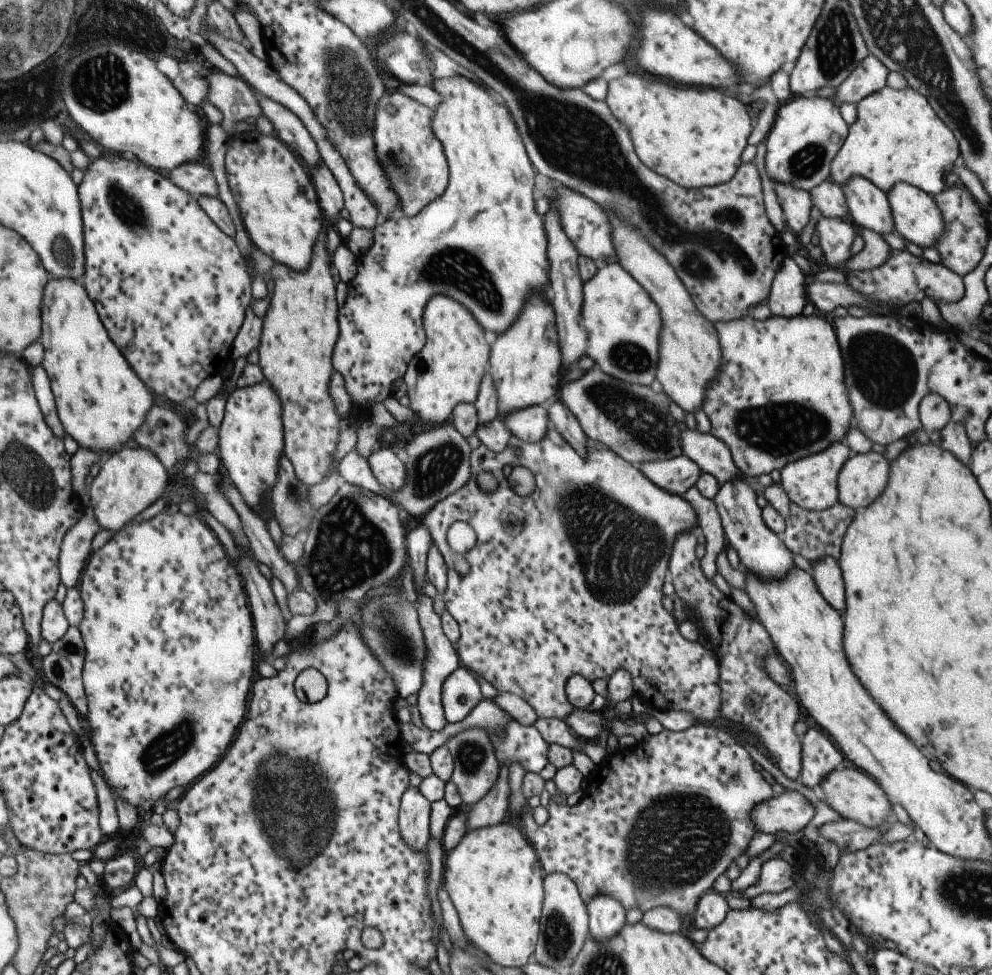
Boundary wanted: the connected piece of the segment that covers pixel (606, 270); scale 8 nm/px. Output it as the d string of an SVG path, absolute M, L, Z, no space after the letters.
M617 263L599 265L595 274L582 283L581 292L581 326L587 334L585 356L593 358L599 370L617 382L652 386L661 317L649 294Z

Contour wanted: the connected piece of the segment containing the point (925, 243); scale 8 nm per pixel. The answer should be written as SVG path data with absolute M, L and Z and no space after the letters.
M897 182L889 192L885 192L887 202L889 203L889 212L893 218L894 230L899 236L909 240L921 248L933 248L937 238L943 234L945 225L932 196L918 189L912 183Z

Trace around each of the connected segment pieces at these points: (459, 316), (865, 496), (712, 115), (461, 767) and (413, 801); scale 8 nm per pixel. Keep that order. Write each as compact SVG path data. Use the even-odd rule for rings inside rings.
M445 296L427 301L421 316L424 343L403 373L408 408L417 416L417 430L449 421L453 406L459 402L475 402L481 378L488 370L490 346L477 320L457 302Z
M872 450L867 454L855 454L847 458L837 474L837 500L854 511L857 511L857 508L869 506L869 502L873 502L881 494L881 490L885 490L887 472L889 470L887 470L885 458Z
M626 73L607 82L604 101L611 114L629 130L641 164L686 189L712 187L731 180L752 130L743 104L711 88L669 86Z
M469 726L449 737L444 742L444 747L452 756L453 768L450 781L457 787L459 798L461 798L460 804L471 806L477 800L481 800L481 796L485 796L485 792L497 782L499 765L493 754L489 736L481 727Z
M408 786L400 800L398 827L403 842L417 852L426 852L429 811L430 801Z

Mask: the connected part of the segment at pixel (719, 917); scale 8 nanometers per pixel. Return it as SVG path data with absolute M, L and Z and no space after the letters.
M713 890L702 894L691 913L693 924L697 928L707 931L721 924L729 910L725 898L726 894L716 893Z

